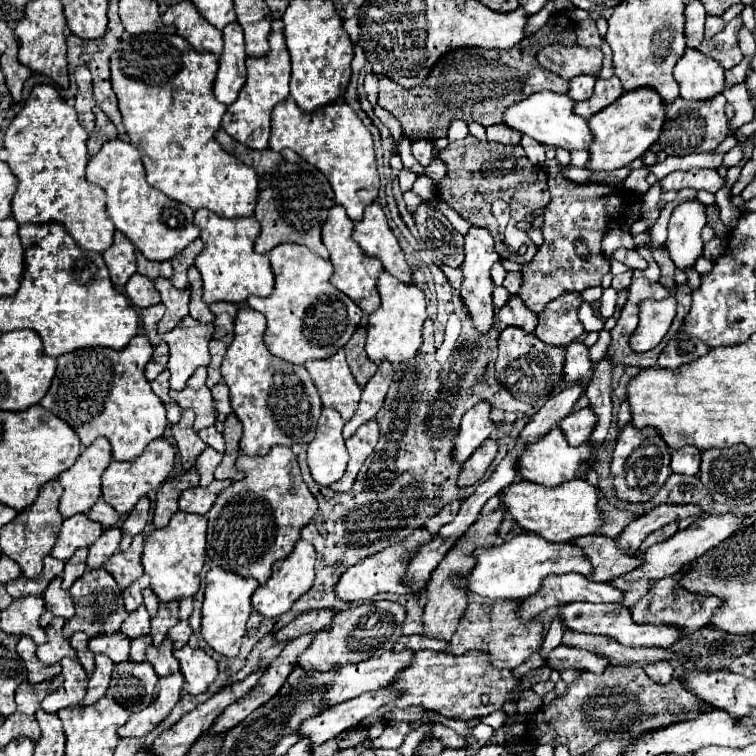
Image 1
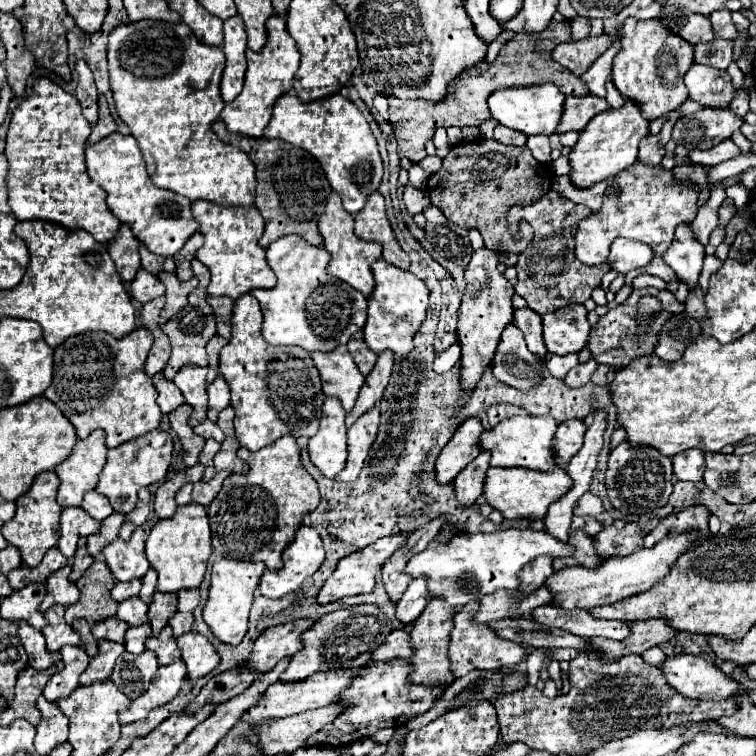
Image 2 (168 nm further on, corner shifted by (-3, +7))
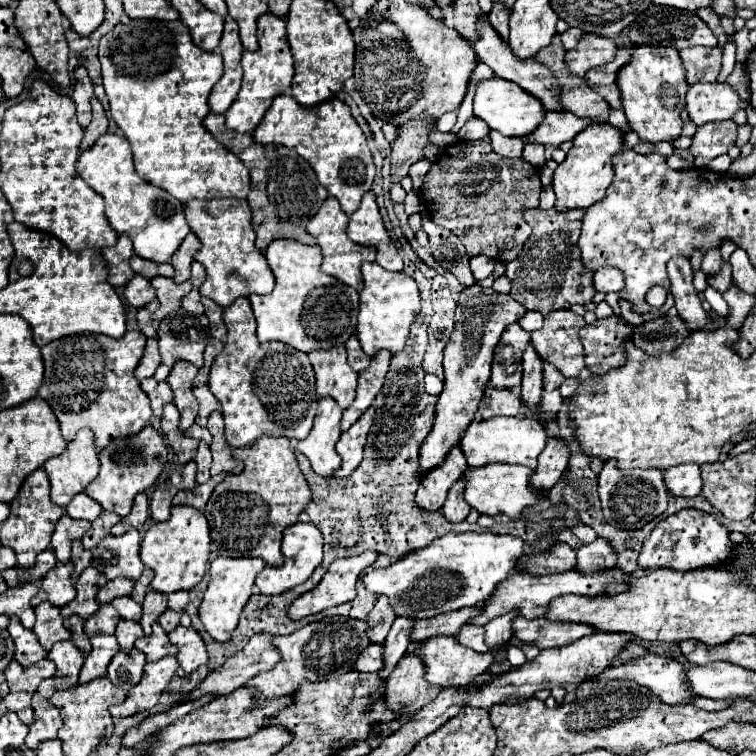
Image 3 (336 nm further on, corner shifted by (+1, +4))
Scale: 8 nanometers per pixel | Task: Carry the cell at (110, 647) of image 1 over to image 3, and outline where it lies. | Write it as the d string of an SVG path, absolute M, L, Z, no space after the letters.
M102 604L100 610L84 622L84 632L88 636L94 636L94 634L114 634L120 620L122 618L120 618L120 614L116 612L114 606Z

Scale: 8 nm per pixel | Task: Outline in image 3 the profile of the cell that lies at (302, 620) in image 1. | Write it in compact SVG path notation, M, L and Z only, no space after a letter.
M254 634L244 650L228 658L220 670L208 674L208 678L190 694L188 700L196 700L204 694L230 694L252 680L258 672L272 670L272 666L280 662L280 652L272 644L272 640L272 634Z

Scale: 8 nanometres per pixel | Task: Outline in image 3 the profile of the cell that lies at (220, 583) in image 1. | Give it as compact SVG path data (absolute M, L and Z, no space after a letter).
M218 556L216 560L212 560L210 564L210 582L208 582L208 588L204 592L204 598L202 598L202 604L198 608L198 614L200 614L200 620L206 628L206 632L220 644L228 642L232 632L236 630L238 626L238 618L240 618L240 612L242 608L246 606L250 594L252 594L252 584L254 584L254 578L262 572L262 568L266 566L264 560L260 558L226 558L226 556Z

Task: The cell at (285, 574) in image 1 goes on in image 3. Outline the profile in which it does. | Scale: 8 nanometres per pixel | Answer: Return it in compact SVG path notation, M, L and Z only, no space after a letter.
M296 522L284 530L284 540L282 540L282 554L284 554L284 564L280 568L270 568L266 566L258 576L256 576L256 586L262 594L274 596L282 594L310 578L310 574L316 570L316 566L322 562L322 534L314 524L304 524Z

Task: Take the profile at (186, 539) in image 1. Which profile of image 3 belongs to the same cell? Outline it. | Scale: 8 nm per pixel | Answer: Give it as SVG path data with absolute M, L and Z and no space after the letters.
M172 506L170 520L154 524L142 538L140 558L144 566L154 570L152 588L156 592L176 592L192 590L206 572L206 562L210 554L210 530L204 514L192 506Z

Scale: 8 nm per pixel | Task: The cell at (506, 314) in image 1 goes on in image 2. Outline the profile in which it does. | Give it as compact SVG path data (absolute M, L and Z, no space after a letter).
M528 307L526 309L516 309L514 311L514 325L524 333L528 349L536 357L548 361L546 359L548 357L548 349L544 347L544 339L542 339L542 317L536 311L528 309Z

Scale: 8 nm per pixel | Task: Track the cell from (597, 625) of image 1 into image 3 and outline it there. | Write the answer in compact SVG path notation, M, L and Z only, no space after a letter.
M524 616L516 618L512 624L514 636L522 642L536 642L538 648L554 648L574 642L576 638L590 636L596 630L588 624L572 624L572 622L558 622L548 618L534 618L528 620Z

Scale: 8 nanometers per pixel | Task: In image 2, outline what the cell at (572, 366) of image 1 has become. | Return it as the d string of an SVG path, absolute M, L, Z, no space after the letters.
M574 353L562 355L562 357L550 355L550 359L548 359L548 363L546 363L548 371L550 371L556 379L564 379L566 373L568 373L572 367L576 367L576 365L578 365L578 355L574 355Z

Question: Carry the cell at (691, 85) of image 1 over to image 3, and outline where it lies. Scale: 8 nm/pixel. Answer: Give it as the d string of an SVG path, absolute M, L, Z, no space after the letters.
M696 82L686 94L686 110L696 126L732 118L738 110L746 110L748 102L728 82Z

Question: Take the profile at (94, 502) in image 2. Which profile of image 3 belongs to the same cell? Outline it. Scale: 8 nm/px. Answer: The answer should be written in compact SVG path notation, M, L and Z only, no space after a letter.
M84 492L76 494L76 498L72 498L72 502L66 506L68 516L78 520L88 520L88 522L94 522L100 516L100 512L102 512L102 506Z

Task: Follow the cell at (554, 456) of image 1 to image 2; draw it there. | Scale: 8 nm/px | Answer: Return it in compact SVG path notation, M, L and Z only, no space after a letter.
M516 415L500 421L496 427L486 429L478 445L482 451L490 453L490 467L526 467L548 471L554 467L552 455L552 439L556 433L556 421L550 415L532 417L532 415Z

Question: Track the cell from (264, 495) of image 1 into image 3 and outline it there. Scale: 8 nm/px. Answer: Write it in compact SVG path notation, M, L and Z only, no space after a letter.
M264 436L254 446L236 448L236 450L232 450L232 454L234 454L234 458L244 462L242 474L226 476L224 482L220 482L216 486L216 490L212 492L212 496L204 508L204 516L210 524L212 542L222 556L228 556L228 558L262 558L268 566L278 568L282 564L282 552L280 552L282 532L284 532L284 528L298 522L298 514L312 500L312 492L308 488L308 482L298 468L294 450L290 448L290 440L284 436L280 436L280 438Z

